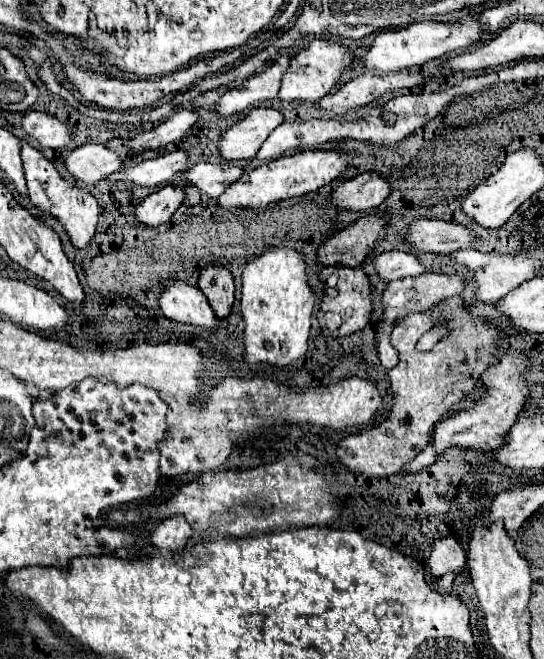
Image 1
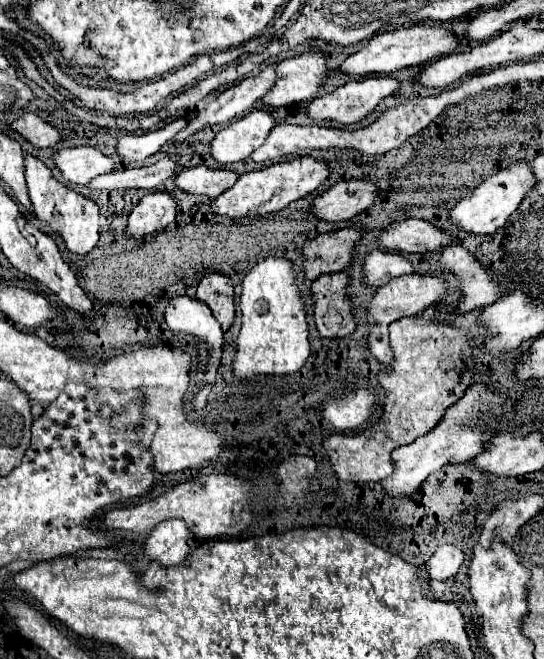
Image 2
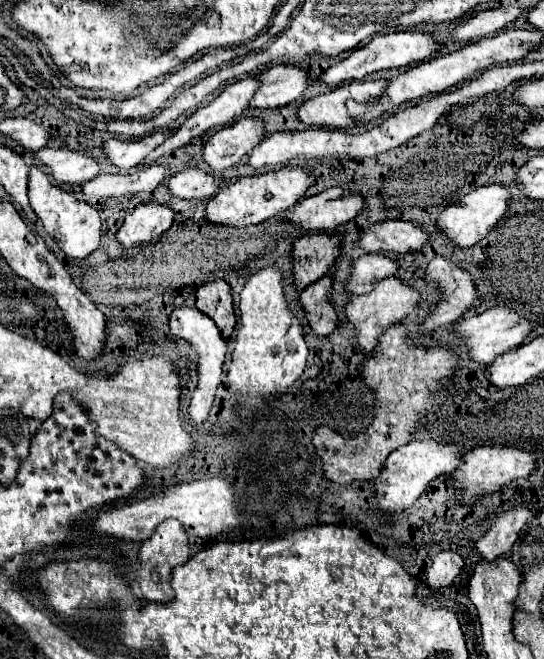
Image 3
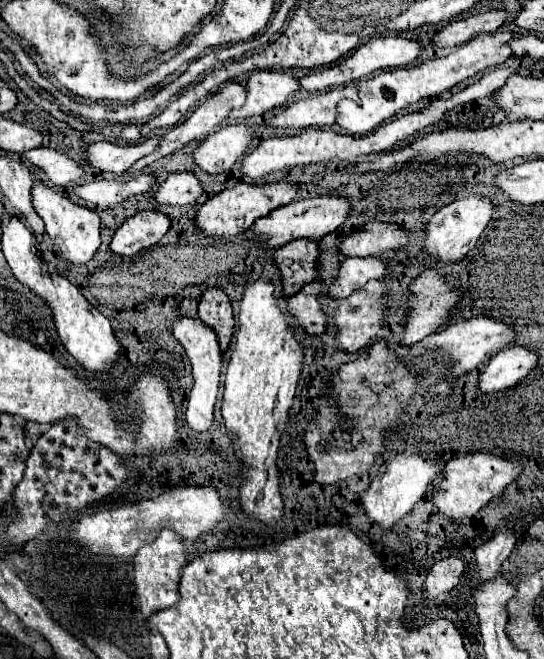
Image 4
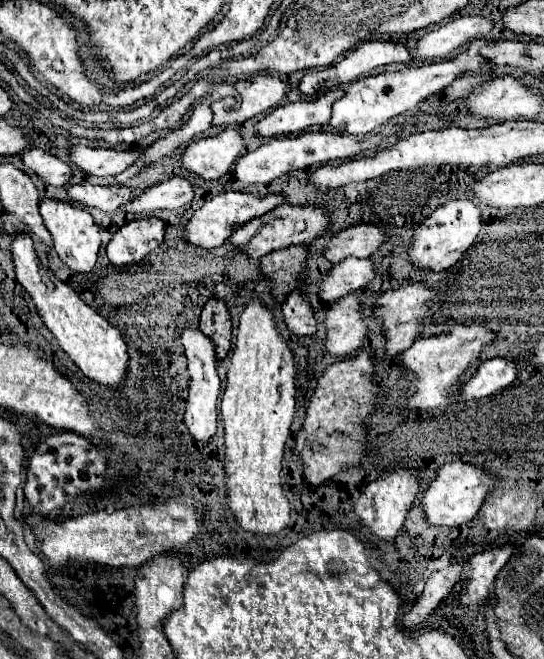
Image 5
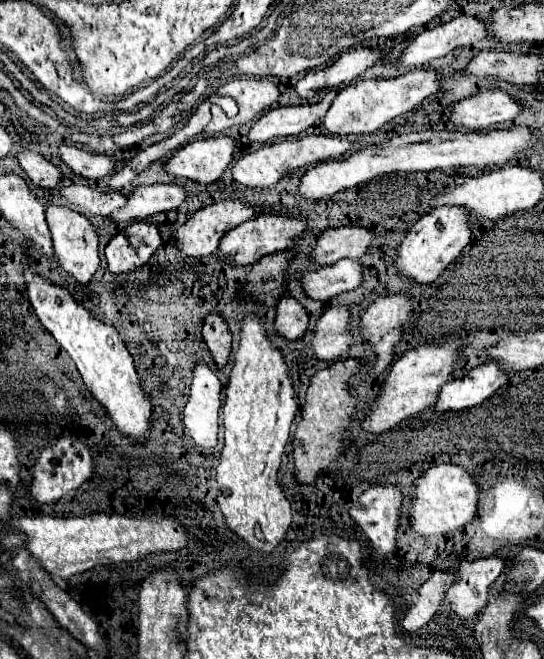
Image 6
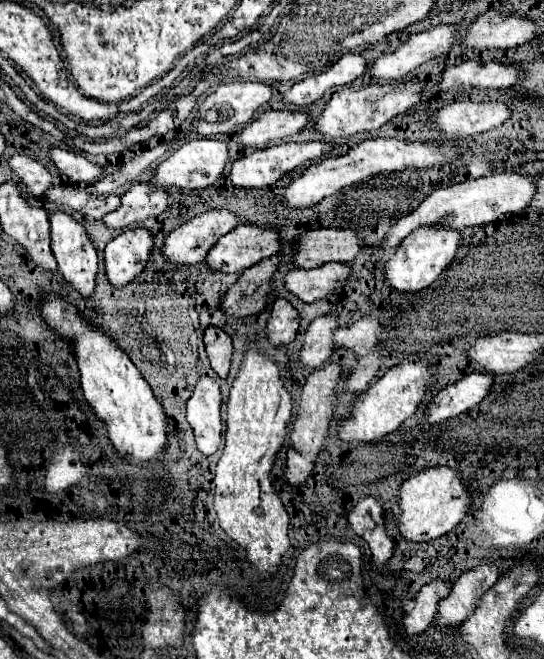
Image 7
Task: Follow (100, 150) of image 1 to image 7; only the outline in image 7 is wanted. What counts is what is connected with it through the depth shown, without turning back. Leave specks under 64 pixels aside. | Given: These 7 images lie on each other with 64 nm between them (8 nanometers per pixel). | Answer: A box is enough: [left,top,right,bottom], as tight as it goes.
[8,154,52,198]

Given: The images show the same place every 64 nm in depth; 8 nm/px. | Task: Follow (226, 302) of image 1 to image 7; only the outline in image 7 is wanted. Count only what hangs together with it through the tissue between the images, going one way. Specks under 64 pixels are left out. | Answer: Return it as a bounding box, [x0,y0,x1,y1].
[204,326,232,378]

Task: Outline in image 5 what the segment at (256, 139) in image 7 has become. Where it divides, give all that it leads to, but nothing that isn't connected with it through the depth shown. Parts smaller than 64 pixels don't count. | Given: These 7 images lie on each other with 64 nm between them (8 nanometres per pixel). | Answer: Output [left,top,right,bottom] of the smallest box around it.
[256,88,344,138]

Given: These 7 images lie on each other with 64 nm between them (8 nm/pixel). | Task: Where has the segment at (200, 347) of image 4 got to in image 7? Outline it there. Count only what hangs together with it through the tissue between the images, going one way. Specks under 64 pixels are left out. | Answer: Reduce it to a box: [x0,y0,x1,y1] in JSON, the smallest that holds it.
[186,376,222,456]

